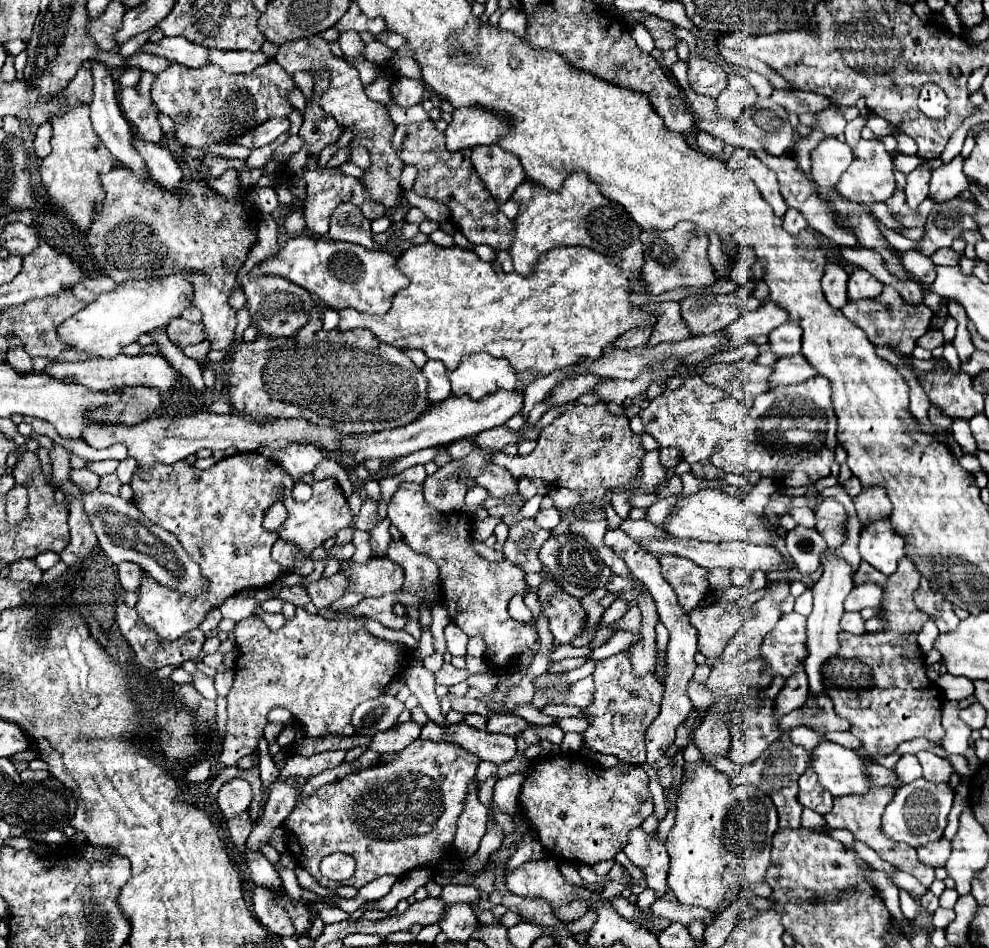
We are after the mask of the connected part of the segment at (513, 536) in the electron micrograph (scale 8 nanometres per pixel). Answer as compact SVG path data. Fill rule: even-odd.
M524 519L510 527L504 543L504 558L521 568L525 573L542 572L543 565L538 553L550 531L536 527L534 519Z

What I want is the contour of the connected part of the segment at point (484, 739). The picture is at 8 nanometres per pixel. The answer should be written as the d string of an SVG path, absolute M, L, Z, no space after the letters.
M428 721L422 727L420 739L430 739L430 741L450 741L466 751L478 755L482 761L490 761L496 765L508 763L516 755L516 739L510 735L502 733L488 733L488 731L478 731L468 727L466 723L458 725L448 725L440 727Z

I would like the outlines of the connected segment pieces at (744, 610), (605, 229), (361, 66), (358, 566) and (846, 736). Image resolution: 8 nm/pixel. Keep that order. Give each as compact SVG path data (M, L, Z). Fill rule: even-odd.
M720 599L706 607L696 607L690 613L690 623L698 631L698 647L704 657L718 657L728 637L732 637L742 621L750 617L750 607L740 607L736 601Z
M572 173L566 177L562 189L558 193L548 191L542 185L524 181L514 191L512 199L518 201L520 211L514 219L516 231L514 241L510 247L510 257L514 261L514 271L520 275L530 275L536 269L538 257L548 253L554 247L568 247L568 245L586 245L602 255L618 257L622 271L632 271L638 281L634 281L632 289L642 293L642 251L644 245L640 241L640 227L634 219L626 213L626 209L610 199L606 199L598 185L594 185L586 173Z
M357 61L356 63L354 63L353 67L358 70L361 83L364 87L374 81L375 66L376 65L374 63L368 61Z
M370 557L366 563L352 559L340 561L340 573L346 577L346 593L358 593L360 597L380 597L402 589L402 567L388 557Z
M828 731L822 735L824 739L832 741L832 743L840 743L842 747L850 747L850 749L856 749L858 745L858 739L854 739L852 733L836 733L836 731Z

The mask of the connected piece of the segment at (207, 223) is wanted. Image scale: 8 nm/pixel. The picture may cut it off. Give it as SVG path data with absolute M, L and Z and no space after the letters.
M116 165L112 171L108 173L102 173L102 189L104 189L104 199L94 207L94 221L90 225L90 245L92 245L92 251L100 263L100 267L106 271L106 275L110 275L112 279L116 281L130 281L130 279L158 279L158 277L168 277L168 275L174 275L174 273L180 273L182 269L186 271L200 271L200 273L208 273L212 279L204 279L202 275L194 275L192 281L194 281L194 305L202 311L202 325L204 325L204 331L208 335L208 341L210 341L210 349L218 349L218 351L228 351L230 345L232 345L232 339L234 339L234 329L236 329L236 311L228 305L228 295L230 291L238 285L236 283L236 271L244 265L246 261L246 255L250 251L250 247L254 245L256 241L256 223L254 219L244 211L244 207L236 201L228 201L224 197L220 197L214 189L202 185L202 181L194 179L194 181L188 181L182 189L180 189L180 199L174 195L174 193L166 193L162 189L158 189L154 185L152 179L146 179L142 181L140 177L136 177L130 169L122 167L122 165Z

